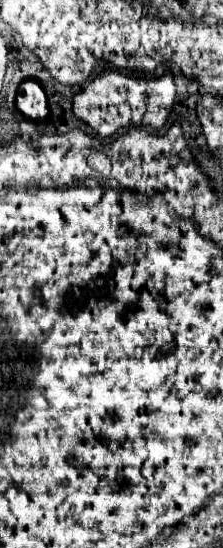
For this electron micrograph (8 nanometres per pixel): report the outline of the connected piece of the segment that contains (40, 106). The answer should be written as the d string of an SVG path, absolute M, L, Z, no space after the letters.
M37 80L21 82L21 86L17 90L17 108L29 120L45 120L49 116L47 96L43 92L43 86Z

